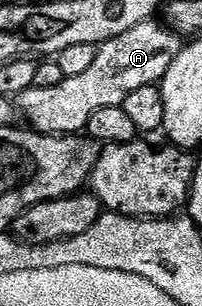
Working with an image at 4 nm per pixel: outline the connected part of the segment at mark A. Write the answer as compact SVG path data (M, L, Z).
M155 19L147 20L142 22L142 26L134 26L134 30L118 34L118 38L110 38L110 42L99 45L86 74L78 74L78 78L64 78L58 86L26 89L18 96L19 115L23 119L25 116L37 132L80 134L87 129L90 118L98 114L98 110L119 108L130 94L134 94L134 90L139 90L141 86L159 85L166 70L170 70L170 62L178 58L182 40L167 23L156 23Z

